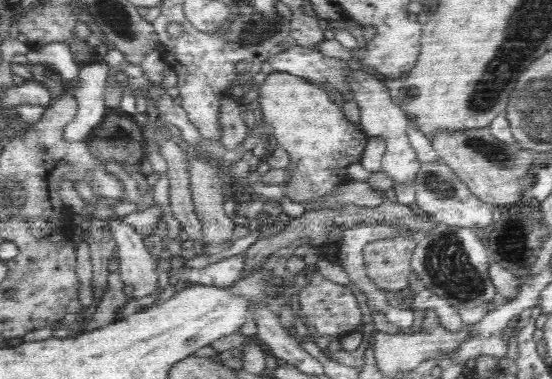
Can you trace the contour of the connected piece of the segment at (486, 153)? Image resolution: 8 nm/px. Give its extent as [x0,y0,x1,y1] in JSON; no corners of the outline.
[430,126,535,211]

